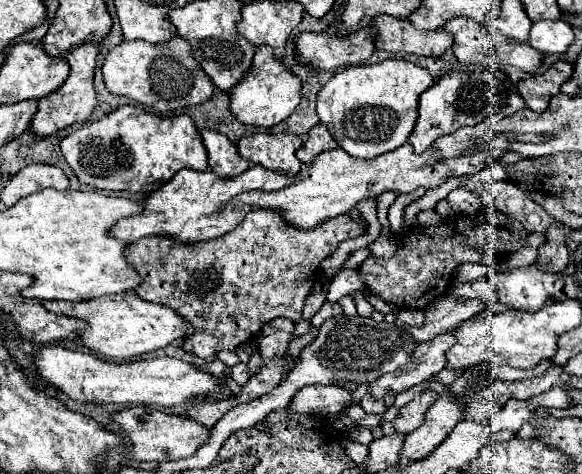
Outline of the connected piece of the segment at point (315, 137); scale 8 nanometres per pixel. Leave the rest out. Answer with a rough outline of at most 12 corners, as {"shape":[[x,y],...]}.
{"shape":[[315,125],[297,157],[309,165],[319,153],[337,147],[325,125]]}

